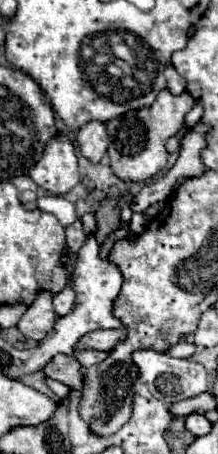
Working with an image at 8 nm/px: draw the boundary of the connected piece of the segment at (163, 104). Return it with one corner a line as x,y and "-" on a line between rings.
161,90
149,110
145,108
145,110
127,112
125,116
107,122
111,170
123,182
145,182
153,178
157,172
161,172
169,156
165,150
165,140
169,136
175,136
183,128
183,118
193,108
193,104
195,102
191,100
191,96
187,96
187,92
175,96
169,90

